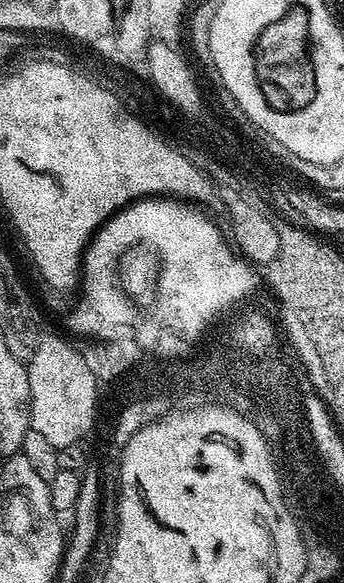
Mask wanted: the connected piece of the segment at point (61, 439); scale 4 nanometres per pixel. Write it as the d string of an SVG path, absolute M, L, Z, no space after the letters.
M47 341L37 347L26 367L31 396L31 428L41 431L41 435L54 446L75 440L87 429L92 403L92 379L83 368L83 362L59 341Z

